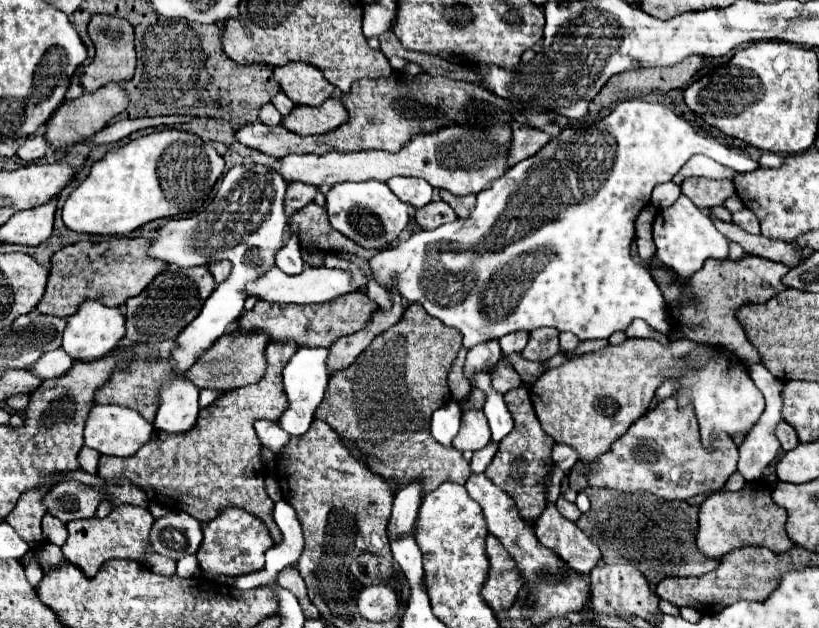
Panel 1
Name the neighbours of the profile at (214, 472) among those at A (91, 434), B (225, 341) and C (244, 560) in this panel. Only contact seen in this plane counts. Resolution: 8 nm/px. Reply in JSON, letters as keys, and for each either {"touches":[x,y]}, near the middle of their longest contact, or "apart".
{"A":{"touches":[129,455]},"B":{"touches":[255,381]},"C":{"touches":[248,513]}}

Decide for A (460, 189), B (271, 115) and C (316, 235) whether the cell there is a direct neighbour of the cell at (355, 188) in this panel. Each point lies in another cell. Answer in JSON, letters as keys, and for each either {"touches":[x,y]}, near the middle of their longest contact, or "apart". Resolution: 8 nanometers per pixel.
{"A":{"touches":[356,181]},"B":"apart","C":{"touches":[340,231]}}

